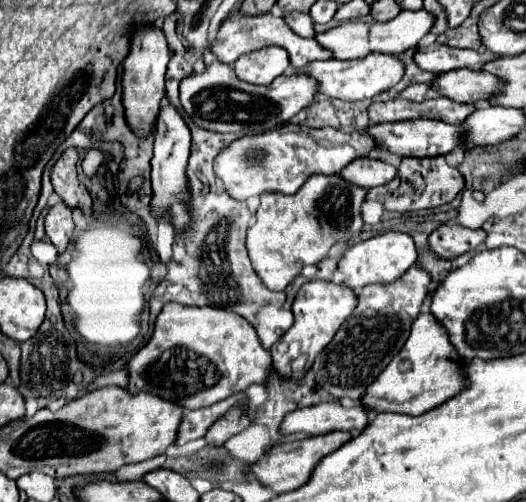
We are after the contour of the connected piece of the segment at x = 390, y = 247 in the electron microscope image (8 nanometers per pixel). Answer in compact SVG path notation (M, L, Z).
M384 232L384 234L378 234L370 240L364 240L364 242L350 246L344 252L342 260L338 262L338 270L344 274L344 284L348 288L360 290L368 284L394 282L416 262L416 258L418 258L418 252L416 252L416 246L414 246L414 240L410 234L406 234L406 232Z

